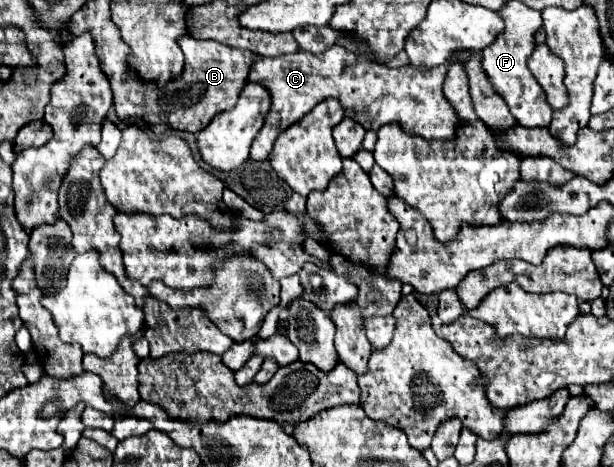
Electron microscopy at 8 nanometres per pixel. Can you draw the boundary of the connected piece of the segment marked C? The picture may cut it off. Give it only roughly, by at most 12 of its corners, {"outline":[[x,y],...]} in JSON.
{"outline":[[338,44],[258,56],[272,106],[250,158],[324,98],[376,132],[456,136],[446,64],[390,68]]}

